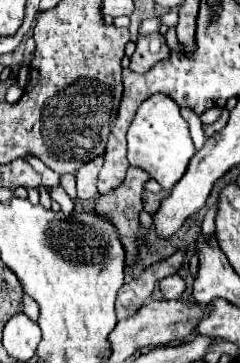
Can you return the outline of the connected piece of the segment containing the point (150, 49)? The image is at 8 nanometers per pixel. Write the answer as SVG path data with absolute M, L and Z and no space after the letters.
M151 33L137 39L137 49L131 55L129 69L135 73L147 73L155 63L169 57L169 47L161 33Z

